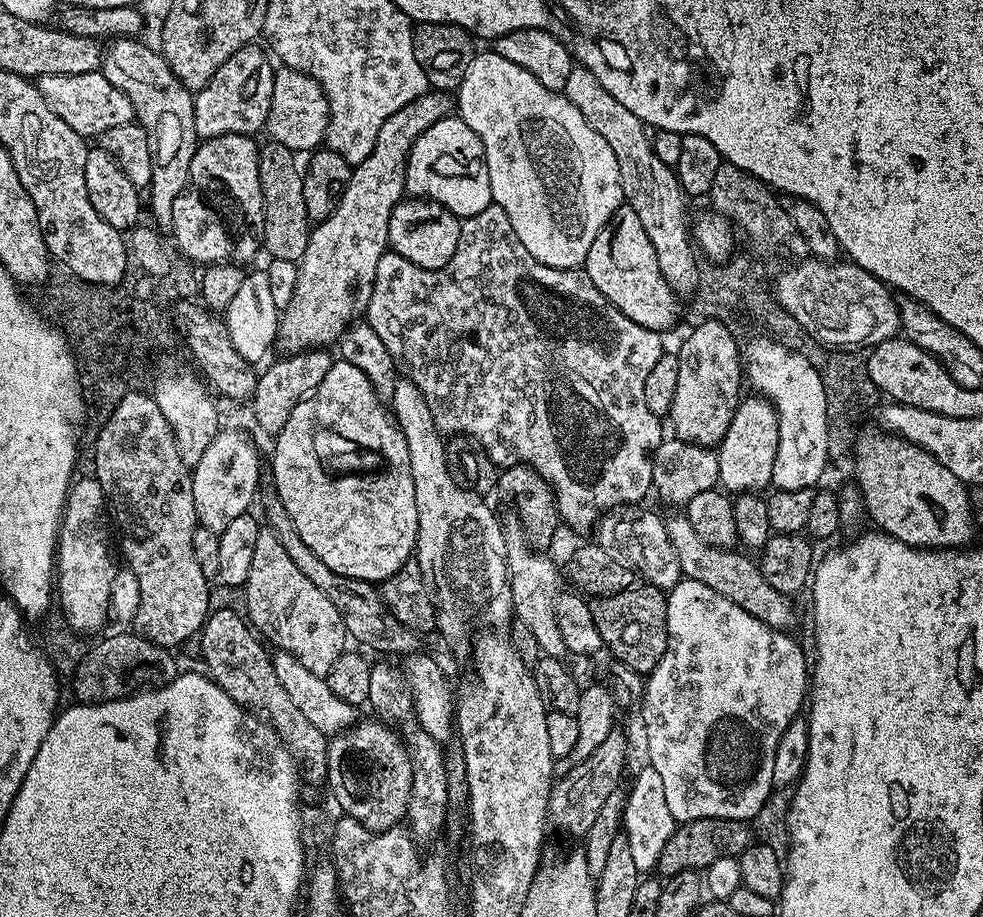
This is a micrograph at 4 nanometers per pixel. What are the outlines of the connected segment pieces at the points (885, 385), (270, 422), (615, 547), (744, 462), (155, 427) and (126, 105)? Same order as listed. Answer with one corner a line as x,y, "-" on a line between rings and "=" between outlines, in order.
907,338
883,340
878,344
870,366
867,368
872,384
895,403
909,404
943,416
955,416
958,412
956,396
948,388
936,388
936,370
938,372
935,357
915,347
=
310,348
306,352
293,352
291,354
281,355
281,360
276,360
269,366
265,372
261,371
256,378
256,389
250,398
252,412
256,415
256,424
264,432
275,434
286,426
294,406
298,402
305,400
316,391
317,386
326,378
330,366
334,362
334,356
331,351
324,348
=
644,507
609,508
598,520
598,543
615,553
629,568
636,569
647,583
661,590
671,590
682,579
678,554
674,551
674,542
670,542
665,517
=
745,395
736,407
730,426
720,439
718,458
719,487
729,494
756,494
772,483
774,458
778,454
780,423
776,408
763,395
=
137,390
133,396
126,396
122,402
118,402
117,408
113,412
113,417
108,421
107,427
103,427
98,440
94,443
96,450
96,471
94,477
101,484
102,494
107,500
107,511
114,521
115,531
120,531
120,552
125,556
127,567
131,568
134,575
138,578
138,614
134,621
134,628
139,635
144,636
150,642
169,650
175,649
175,644
184,644
188,639
195,637
200,629
204,627
205,620
210,615
208,608
208,588
210,582
202,574
202,566
199,565
198,558
194,552
194,532
198,521
194,510
194,490
192,489
192,474
190,465
178,454
178,442
174,442
174,430
170,430
170,422
166,422
166,414
158,406
155,395
144,393
144,390
=
97,70
73,76
42,76
35,81
36,88
44,96
44,101
80,136
98,138
106,130
114,130
114,126
133,123
134,113
130,98
118,90
118,86
110,86
106,82
103,71

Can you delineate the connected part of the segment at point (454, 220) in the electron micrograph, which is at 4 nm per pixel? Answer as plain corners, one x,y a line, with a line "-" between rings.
401,199
390,214
389,249
414,262
414,266
422,266
426,270
441,268
450,262
450,258
454,258
454,250
458,250
461,223
461,217
443,208
436,200

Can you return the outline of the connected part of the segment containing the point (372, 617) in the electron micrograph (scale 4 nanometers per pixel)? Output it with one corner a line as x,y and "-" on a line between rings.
275,498
269,500
267,527
275,532
282,542
282,546
286,546
286,554
290,554
290,558
294,558
298,570
302,570
302,574
306,574
306,578
310,578
310,582
314,582
314,586
318,586
318,590
322,590
322,594
326,594
326,598
330,598
330,602
334,602
334,606
338,606
338,614
342,614
342,622
349,637
353,641
356,639
358,643
365,644
365,646
360,645
365,649
373,648
374,651
380,652
376,654
388,654
384,652
415,653
417,651
417,633
411,632
406,626
402,626
402,622
398,622
398,618
394,618
394,614
390,612
386,602
380,597
379,587
367,584
364,580
355,580
346,578
342,574
334,574
334,570
330,570
330,566
326,566
326,562
322,562
322,558
318,558
318,554
314,554
314,550
310,550
310,546
306,546
306,542
302,542
302,538
298,538
298,530
294,530
294,522
290,522
290,514
286,514
282,502

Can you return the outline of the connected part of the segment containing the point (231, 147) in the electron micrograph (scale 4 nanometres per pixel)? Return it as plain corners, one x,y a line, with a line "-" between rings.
222,134
197,143
187,189
172,204
171,235
181,255
200,266
248,263
262,248
264,199
260,185
260,148
251,135

